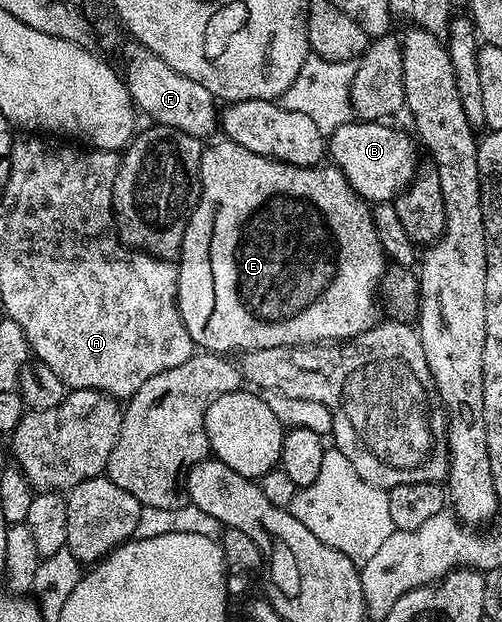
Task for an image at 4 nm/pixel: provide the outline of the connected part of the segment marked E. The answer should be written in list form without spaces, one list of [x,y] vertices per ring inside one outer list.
[[[217,139],[212,141],[214,144],[210,148],[208,145],[201,150],[201,197],[197,199],[193,213],[189,216],[177,264],[177,309],[194,345],[198,349],[218,354],[244,354],[251,350],[271,350],[275,346],[295,348],[303,344],[344,342],[377,325],[377,300],[379,304],[379,289],[381,278],[387,271],[387,257],[375,230],[370,205],[349,185],[344,174],[335,166],[304,168],[285,164],[282,160],[255,154],[234,140]]]

